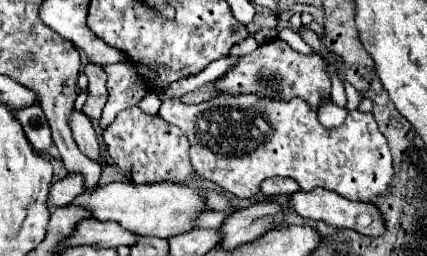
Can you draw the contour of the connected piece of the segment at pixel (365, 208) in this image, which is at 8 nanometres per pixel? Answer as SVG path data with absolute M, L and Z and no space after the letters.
M315 189L315 191L297 191L291 195L289 199L291 207L295 213L299 213L305 219L313 219L313 221L325 221L331 227L337 229L353 229L361 235L367 237L377 237L381 233L385 233L385 219L381 215L381 211L373 205L373 203L365 203L365 201L349 201L333 191L325 191L325 189Z

